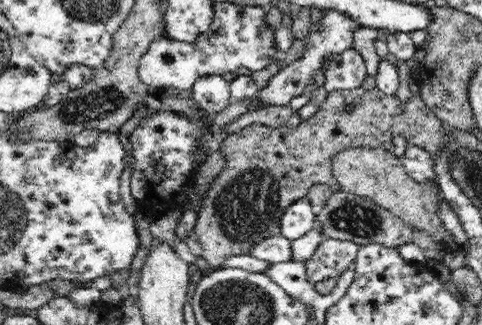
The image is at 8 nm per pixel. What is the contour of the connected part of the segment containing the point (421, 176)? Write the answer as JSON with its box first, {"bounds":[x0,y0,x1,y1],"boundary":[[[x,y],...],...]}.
{"bounds":[402,146,438,184],"boundary":[[[407,146],[402,165],[410,178],[420,183],[434,182],[438,184],[437,174],[434,167],[434,154],[422,149],[420,146]]]}

